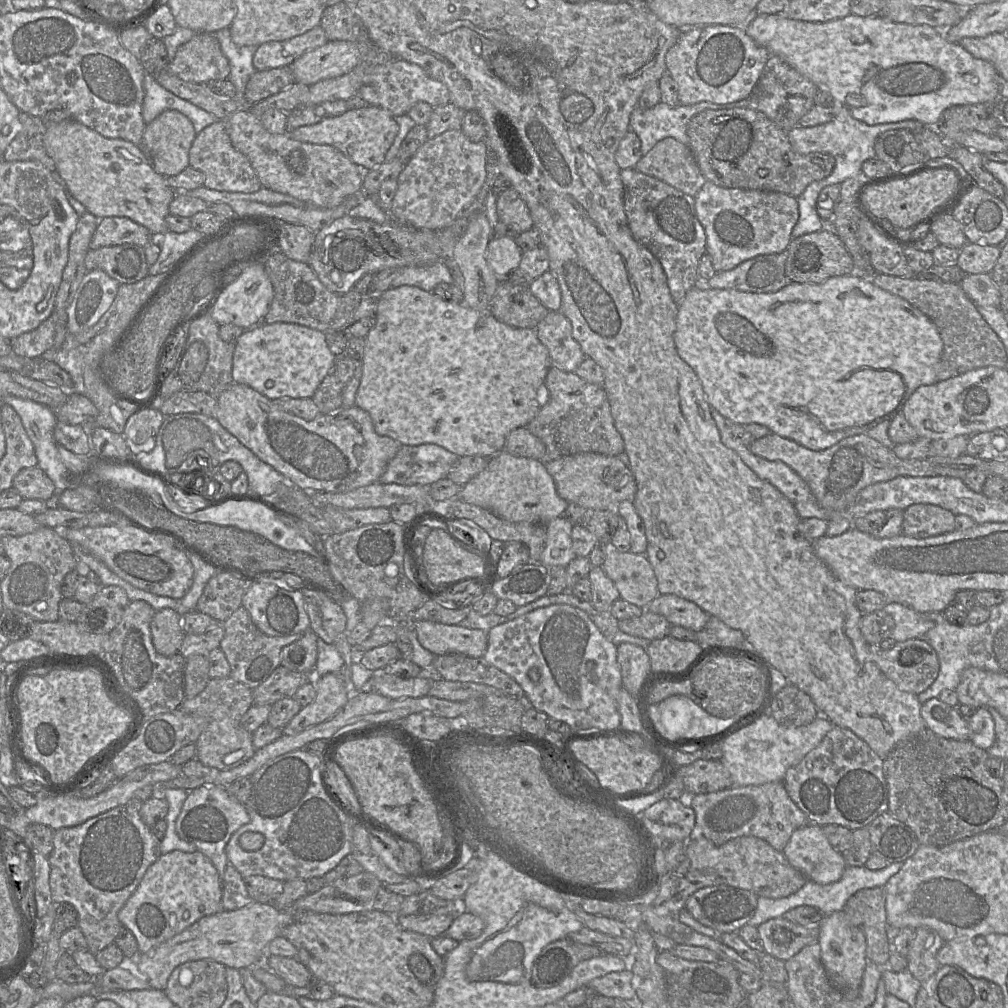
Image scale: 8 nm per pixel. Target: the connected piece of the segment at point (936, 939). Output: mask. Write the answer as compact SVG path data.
M926 927L915 929L915 937L907 955L907 968L920 982L934 974L940 967L937 952L944 945L939 934Z

